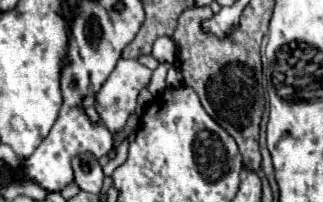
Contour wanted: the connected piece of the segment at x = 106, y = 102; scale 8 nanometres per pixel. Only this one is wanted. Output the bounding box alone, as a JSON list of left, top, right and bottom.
[96,59,152,133]

